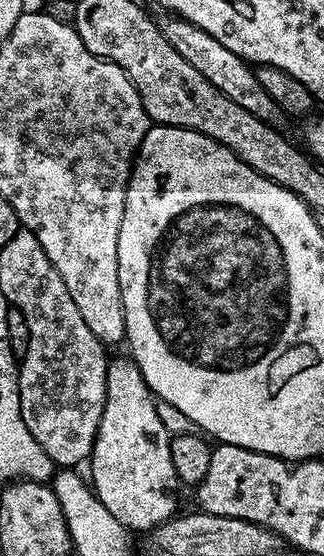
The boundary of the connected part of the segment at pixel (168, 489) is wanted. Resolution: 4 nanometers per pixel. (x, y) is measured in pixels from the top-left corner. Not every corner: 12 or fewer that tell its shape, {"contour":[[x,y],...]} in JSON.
{"contour":[[108,362],[90,487],[125,528],[177,515],[157,397]]}

